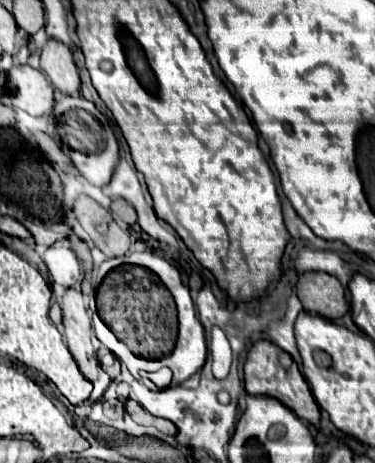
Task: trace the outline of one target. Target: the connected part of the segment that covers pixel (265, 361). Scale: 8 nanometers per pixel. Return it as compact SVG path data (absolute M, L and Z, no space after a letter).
M269 340L253 342L253 346L247 352L245 364L243 364L243 384L245 384L247 394L263 394L263 396L277 398L289 410L293 410L301 420L309 420L309 422L317 424L319 422L319 406L311 394L307 380L301 376L297 366L291 366L289 370L285 370L279 364L277 354L279 354L279 346L275 342L269 342Z

